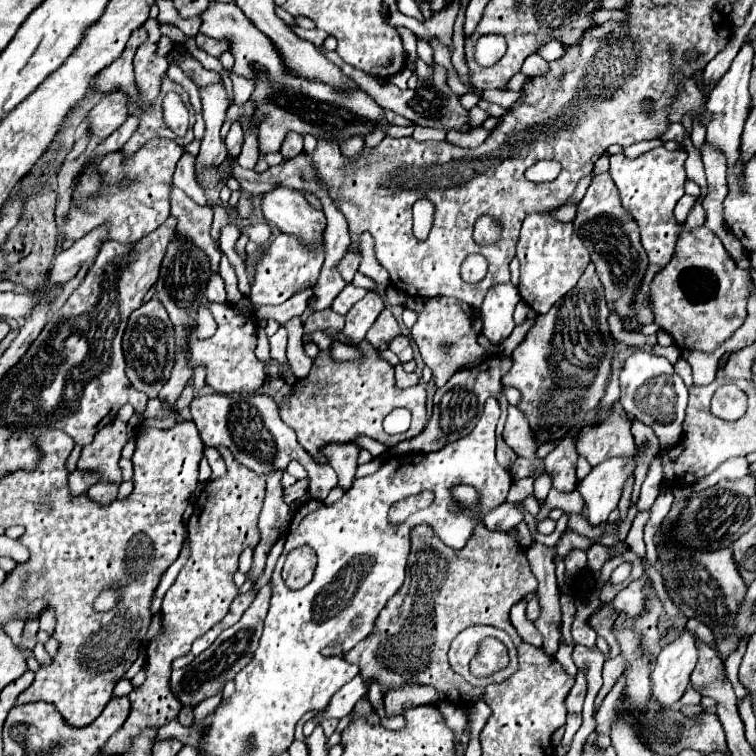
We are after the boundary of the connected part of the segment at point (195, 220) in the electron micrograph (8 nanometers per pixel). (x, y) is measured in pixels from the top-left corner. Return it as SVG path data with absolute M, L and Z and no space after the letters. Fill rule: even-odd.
M172 187L172 215L178 221L178 233L186 239L190 239L196 247L200 247L212 263L212 271L218 273L222 251L216 247L212 235L210 235L210 223L212 223L212 211L210 207L198 207L184 191Z

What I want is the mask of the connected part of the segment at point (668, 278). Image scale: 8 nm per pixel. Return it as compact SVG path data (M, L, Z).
M682 225L682 235L672 261L652 281L652 309L656 323L674 337L678 349L714 351L726 341L746 319L750 273L736 267L734 259L724 249L722 241L708 227L688 231Z

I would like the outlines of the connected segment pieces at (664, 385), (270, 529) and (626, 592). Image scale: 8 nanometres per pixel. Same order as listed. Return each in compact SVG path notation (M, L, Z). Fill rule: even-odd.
M634 351L630 357L626 357L620 371L620 389L620 405L626 413L634 415L638 421L654 429L656 437L660 439L660 451L666 451L680 441L688 389L666 357L658 357L650 351Z
M282 471L270 473L266 477L266 499L264 507L260 513L260 531L262 531L262 541L254 549L254 567L252 567L252 577L260 577L266 565L266 555L270 553L272 545L276 543L278 537L278 527L287 525L288 519L292 517L289 505L284 503L284 487L282 487Z
M642 575L642 579L632 581L626 589L622 589L614 599L614 609L616 611L626 611L630 617L638 615L642 611L642 605L646 603L646 599L644 599L646 583L648 583L648 577Z

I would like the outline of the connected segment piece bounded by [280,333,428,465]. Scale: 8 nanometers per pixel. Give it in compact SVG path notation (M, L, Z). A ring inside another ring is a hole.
M338 333L336 341L356 347L362 357L354 361L336 361L330 355L330 345L326 351L318 353L308 377L298 379L290 387L286 401L280 405L282 421L296 431L300 445L310 453L310 457L316 463L322 465L326 463L322 447L330 443L352 443L360 435L366 435L370 439L382 441L384 445L398 445L400 441L412 439L418 431L424 429L428 421L426 391L422 385L398 389L394 381L394 367L388 361L384 361L378 355L378 351L370 347L370 343L366 343L366 339L362 343L352 343L342 333ZM396 407L406 407L412 413L412 425L402 435L388 435L382 429L382 419Z

